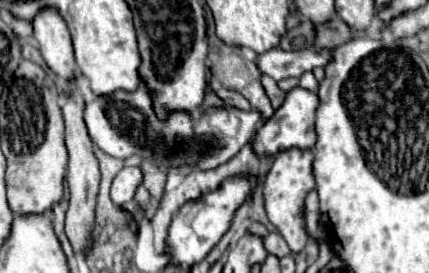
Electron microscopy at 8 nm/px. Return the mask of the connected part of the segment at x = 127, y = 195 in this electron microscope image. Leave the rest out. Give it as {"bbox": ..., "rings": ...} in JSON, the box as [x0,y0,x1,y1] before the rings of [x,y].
{"bbox":[111,167,143,207],"rings":[[[123,167],[113,185],[111,185],[111,199],[115,205],[123,207],[125,203],[133,201],[137,187],[143,183],[143,173],[139,167]]]}

